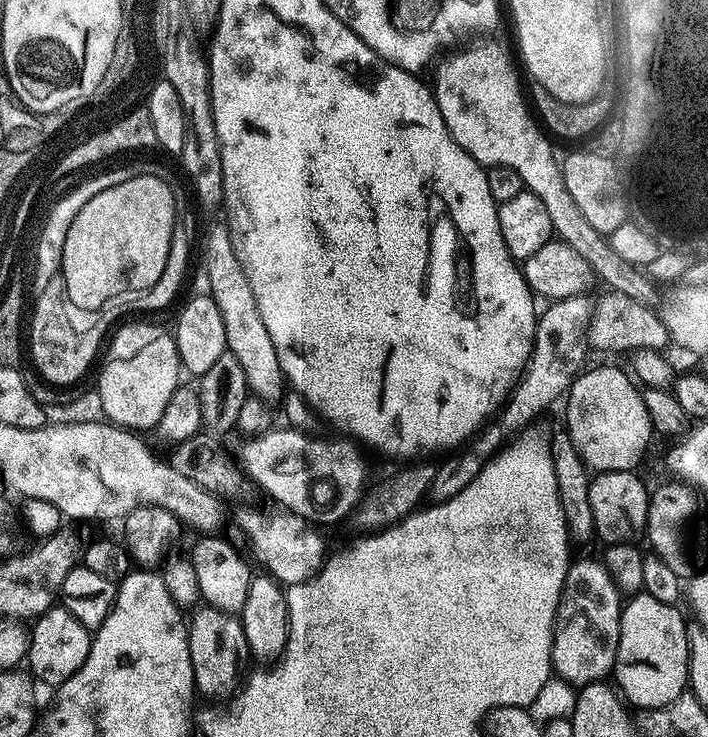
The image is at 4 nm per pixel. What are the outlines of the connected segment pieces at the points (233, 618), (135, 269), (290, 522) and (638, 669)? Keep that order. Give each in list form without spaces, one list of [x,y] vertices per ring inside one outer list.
[[[200,606],[191,613],[187,626],[190,662],[194,666],[197,693],[201,697],[213,696],[216,700],[224,700],[227,696],[235,697],[242,684],[240,663],[244,659],[247,661],[250,656],[246,634],[240,624],[239,615],[223,612],[217,608]]]
[[[144,176],[131,178],[94,194],[74,218],[66,234],[64,248],[68,256],[62,256],[60,264],[68,264],[68,288],[72,288],[72,300],[76,304],[100,304],[104,296],[120,292],[120,288],[144,288],[144,284],[155,284],[168,272],[167,260],[170,254],[171,234],[178,223],[176,217],[176,196],[172,184],[162,178]]]
[[[287,510],[277,511],[277,516],[262,516],[258,512],[248,512],[240,524],[252,543],[252,552],[261,564],[263,571],[273,580],[284,586],[301,584],[320,573],[326,559],[324,540],[309,521]]]
[[[643,590],[629,600],[632,601],[623,605],[620,614],[615,683],[633,709],[661,708],[674,702],[674,698],[678,698],[688,688],[689,621],[684,620],[677,605],[658,602],[658,598]]]

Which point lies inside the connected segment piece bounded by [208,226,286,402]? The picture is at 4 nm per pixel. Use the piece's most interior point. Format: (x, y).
(246, 335)

